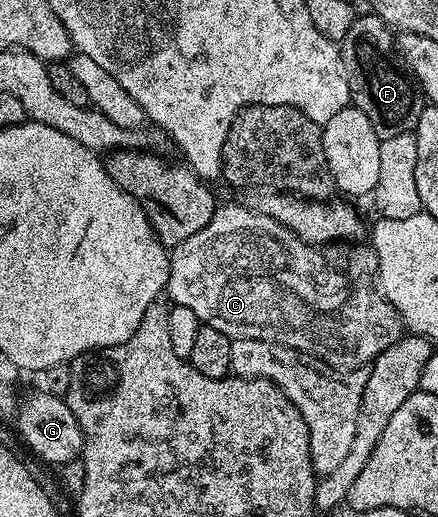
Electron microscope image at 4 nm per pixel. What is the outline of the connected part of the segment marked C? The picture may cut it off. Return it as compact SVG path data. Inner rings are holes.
M216 206L213 217L205 229L200 229L198 233L193 233L189 241L181 241L170 252L169 258L169 277L165 288L165 295L174 305L185 305L185 309L193 309L197 313L200 324L204 327L212 327L221 333L225 333L232 340L239 338L263 339L265 342L280 344L286 348L294 349L298 354L304 357L310 357L319 363L326 365L331 371L343 373L343 371L355 371L358 367L366 368L372 359L378 357L385 349L389 349L397 340L402 339L405 334L403 320L399 318L398 313L385 301L385 297L380 293L378 286L373 282L373 273L378 272L377 257L370 246L364 245L356 251L351 251L347 255L347 264L344 267L338 267L335 263L330 263L322 255L320 248L314 243L301 241L285 225L273 221L273 217L262 215L257 209L251 211L247 207L223 207Z

